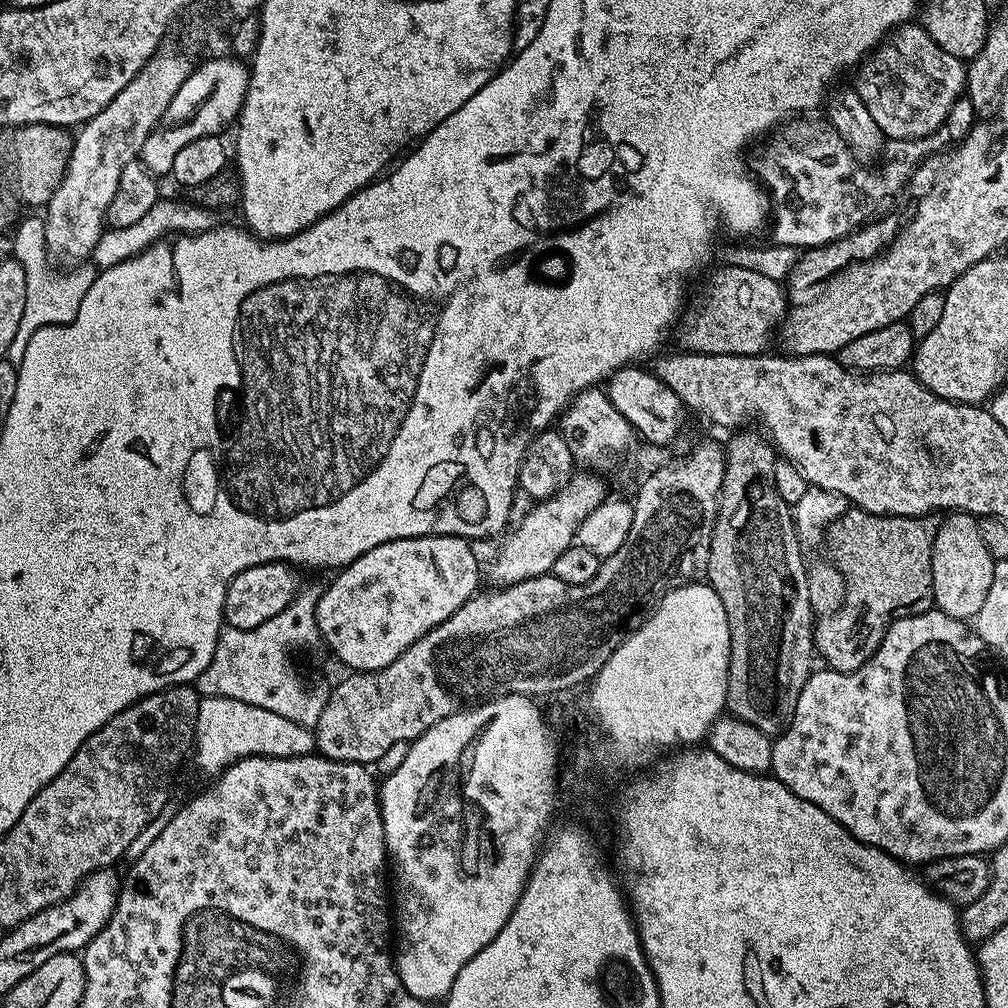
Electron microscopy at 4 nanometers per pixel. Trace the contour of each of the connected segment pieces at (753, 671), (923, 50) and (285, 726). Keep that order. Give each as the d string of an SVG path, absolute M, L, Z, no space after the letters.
M740 430L726 440L724 450L724 461L726 462L726 470L722 478L722 486L720 490L720 499L716 502L716 521L714 522L714 530L710 538L710 562L706 573L707 583L712 585L712 589L718 594L718 598L722 598L722 606L726 610L726 618L728 619L728 629L730 630L730 662L728 663L728 702L727 711L731 715L737 716L742 722L748 722L750 726L758 726L758 730L762 730L773 738L780 735L787 728L789 722L792 721L792 715L796 709L798 702L798 694L802 690L802 686L806 686L809 676L814 671L812 665L812 652L814 656L814 628L812 632L811 624L814 621L814 613L810 606L810 590L808 589L808 568L804 564L804 556L799 536L796 534L796 522L794 519L793 509L786 503L782 502L782 498L778 498L778 490L774 486L774 466L778 459L778 453L771 443L763 435L755 436L752 432L744 432L748 430Z
M919 23L901 24L855 69L854 87L858 98L866 102L866 110L870 110L874 122L884 131L888 140L913 140L928 136L950 114L954 102L965 95L964 73L965 61L954 54L946 54L938 42L930 38L930 34Z
M201 697L194 737L194 756L196 752L197 764L210 774L209 776L219 775L228 765L246 756L307 756L311 755L315 749L315 733L309 727L298 725L280 714L266 710L266 708L260 708L260 706L252 706L252 704L247 704L242 700L226 697Z

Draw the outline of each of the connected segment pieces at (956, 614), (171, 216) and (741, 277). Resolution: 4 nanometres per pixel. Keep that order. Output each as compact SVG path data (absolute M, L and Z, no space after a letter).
M949 511L940 521L932 551L932 598L935 607L950 618L965 622L971 621L978 614L978 610L982 610L982 602L986 602L986 594L990 594L990 582L994 582L996 561L992 559L990 550L986 550L986 542L982 542L979 525L980 520L968 512Z
M160 198L156 201L156 204L150 206L150 210L146 211L146 214L138 222L121 228L105 227L104 233L98 238L98 242L92 251L91 263L100 270L113 268L130 258L134 258L139 252L145 252L151 244L168 238L171 232L176 232L175 234L180 236L196 236L200 232L208 232L217 227L217 213L211 212L208 208L202 208L195 202L185 200Z
M732 264L723 267L707 273L708 308L696 308L679 321L679 347L715 356L758 356L767 353L768 331L779 329L788 310L785 285L774 278L766 278L757 270L742 269Z

